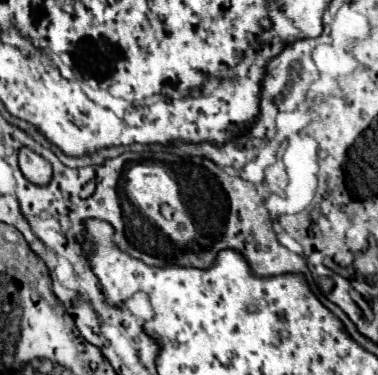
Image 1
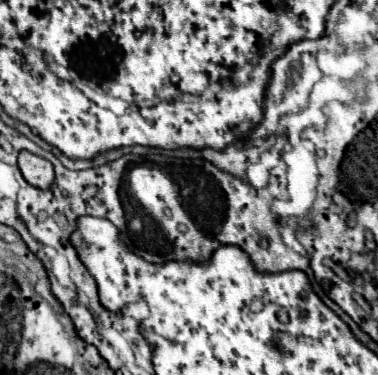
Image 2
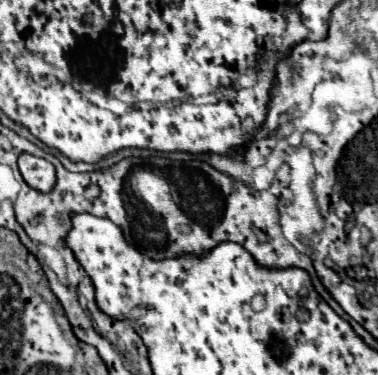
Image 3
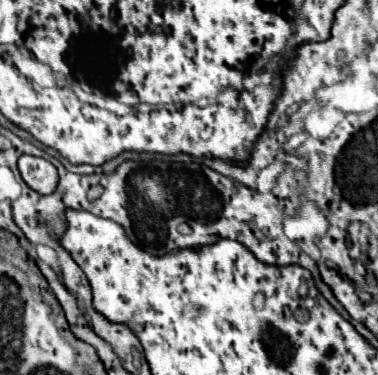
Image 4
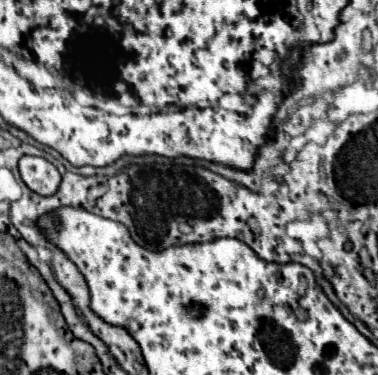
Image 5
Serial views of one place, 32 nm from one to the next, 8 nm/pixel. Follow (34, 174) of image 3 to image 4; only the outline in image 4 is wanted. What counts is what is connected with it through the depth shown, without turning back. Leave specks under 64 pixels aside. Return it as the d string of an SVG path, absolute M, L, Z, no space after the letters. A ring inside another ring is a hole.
M20 156L18 170L22 180L38 194L52 194L58 186L58 170L44 158Z

